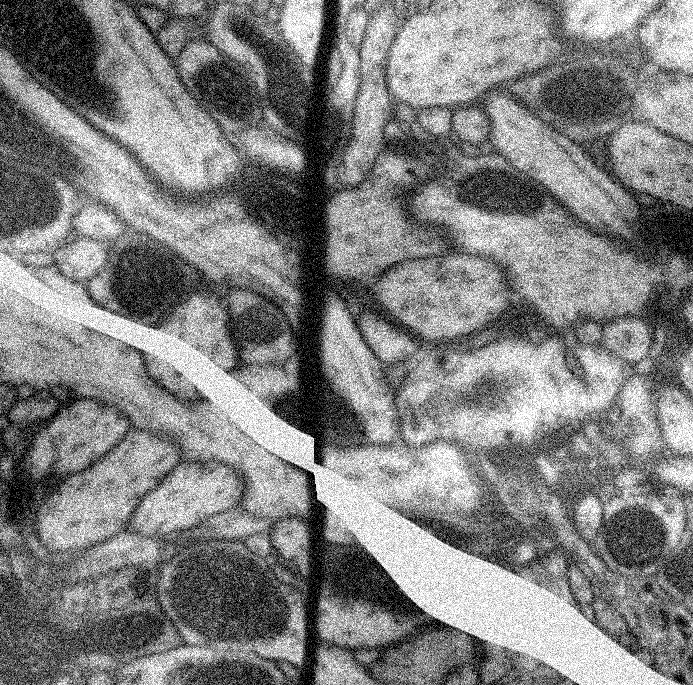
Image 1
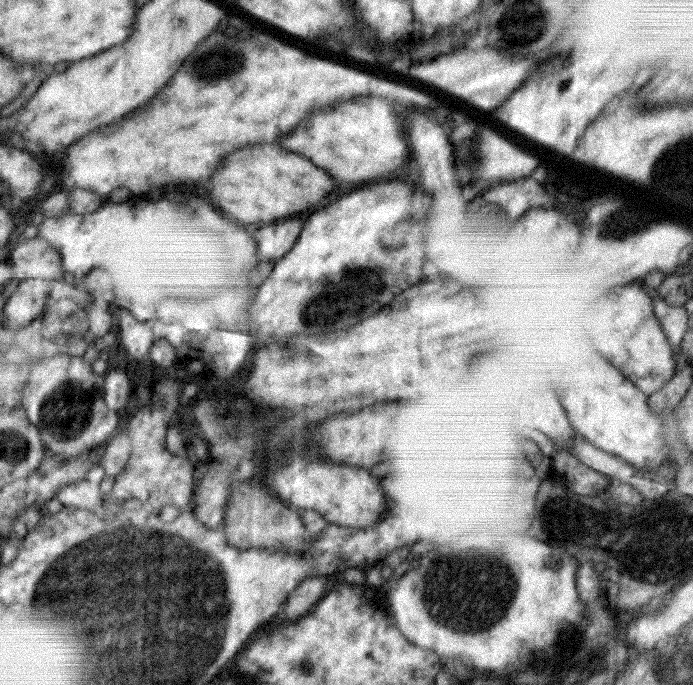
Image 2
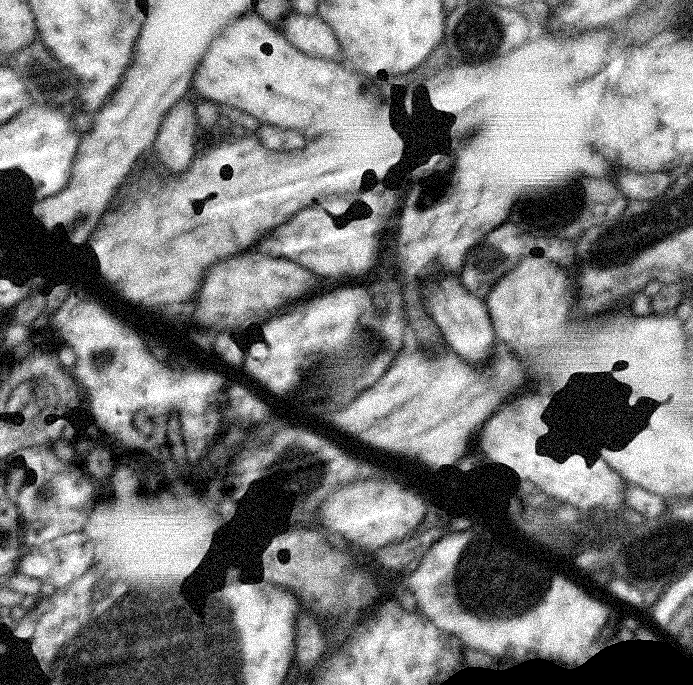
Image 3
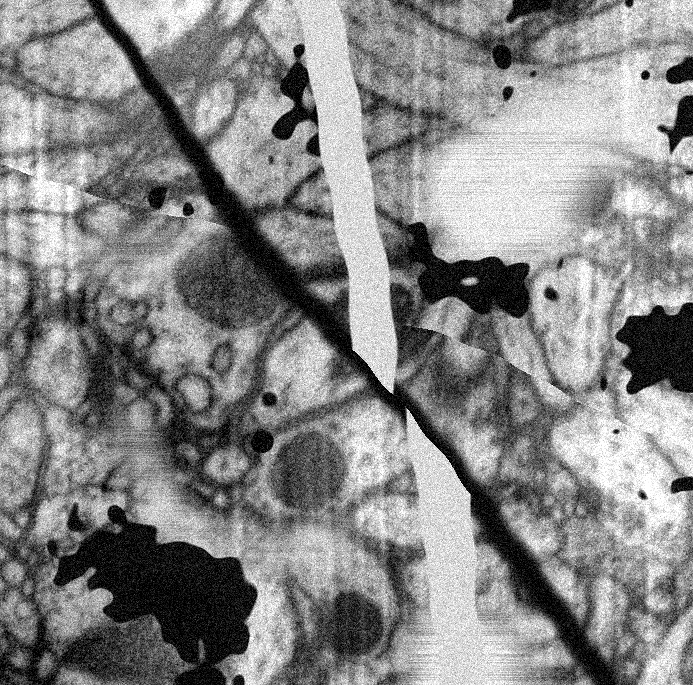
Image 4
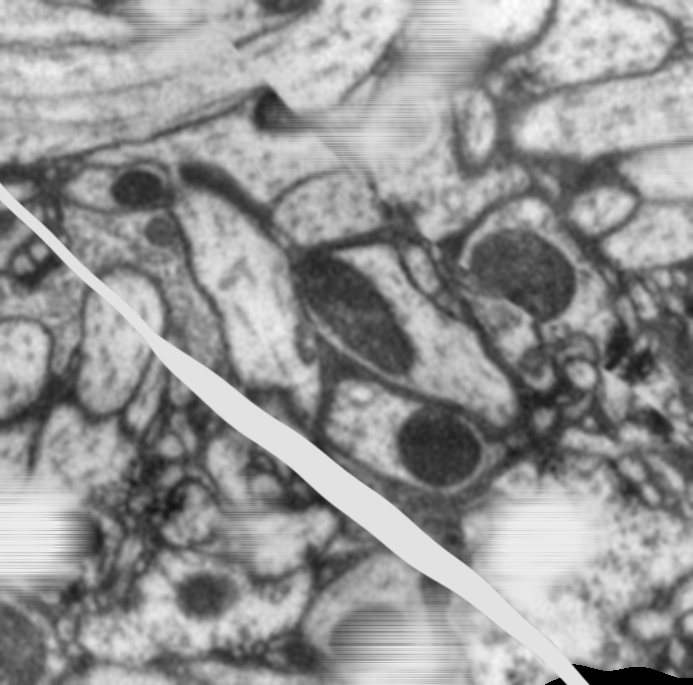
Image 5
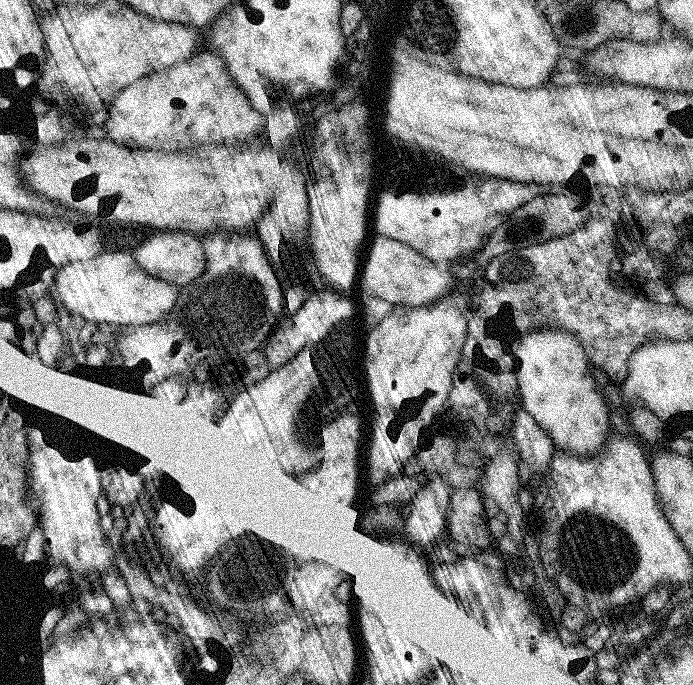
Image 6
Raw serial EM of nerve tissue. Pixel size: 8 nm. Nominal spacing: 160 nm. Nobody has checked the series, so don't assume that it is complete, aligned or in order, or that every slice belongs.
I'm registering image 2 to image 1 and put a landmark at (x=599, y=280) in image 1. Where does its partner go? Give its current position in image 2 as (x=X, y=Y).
(x=107, y=151)

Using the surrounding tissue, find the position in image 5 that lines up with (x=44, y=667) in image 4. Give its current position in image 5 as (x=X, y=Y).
(x=683, y=618)

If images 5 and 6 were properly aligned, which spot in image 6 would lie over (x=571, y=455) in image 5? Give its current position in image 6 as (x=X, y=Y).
(x=121, y=588)

